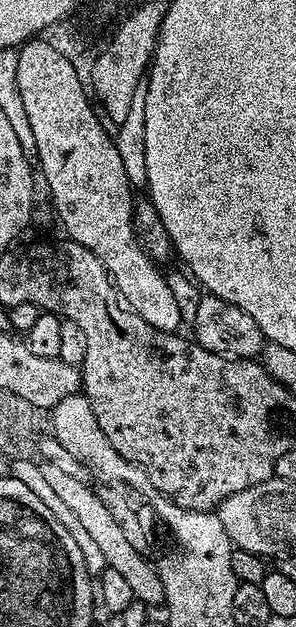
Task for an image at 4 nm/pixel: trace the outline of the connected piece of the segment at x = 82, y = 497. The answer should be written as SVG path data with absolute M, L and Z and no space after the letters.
M42 462L40 464L44 480L51 485L52 491L56 492L60 499L64 500L64 504L68 506L79 517L82 524L92 536L96 544L99 545L100 552L105 558L106 567L115 569L126 579L128 587L131 589L134 600L144 603L146 608L161 607L165 602L165 590L163 589L163 581L161 580L161 572L156 566L153 567L145 560L146 556L139 549L133 548L127 542L127 536L123 534L125 526L115 519L111 509L108 508L98 492L88 487L85 479L71 477L70 474L63 473L58 466L51 463Z

